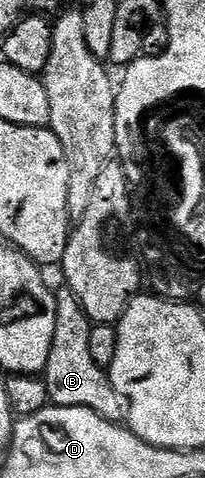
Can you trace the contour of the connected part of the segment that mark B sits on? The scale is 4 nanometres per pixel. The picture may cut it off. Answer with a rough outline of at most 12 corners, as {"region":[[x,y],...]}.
{"region":[[68,286],[55,295],[43,373],[56,406],[120,421],[123,401],[95,366],[93,324]]}

